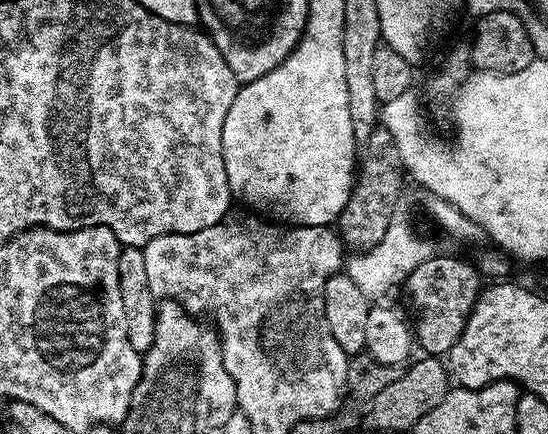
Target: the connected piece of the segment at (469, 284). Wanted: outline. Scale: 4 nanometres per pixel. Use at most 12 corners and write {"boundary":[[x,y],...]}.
{"boundary":[[437,254],[408,276],[418,344],[447,357],[482,291],[471,259]]}

